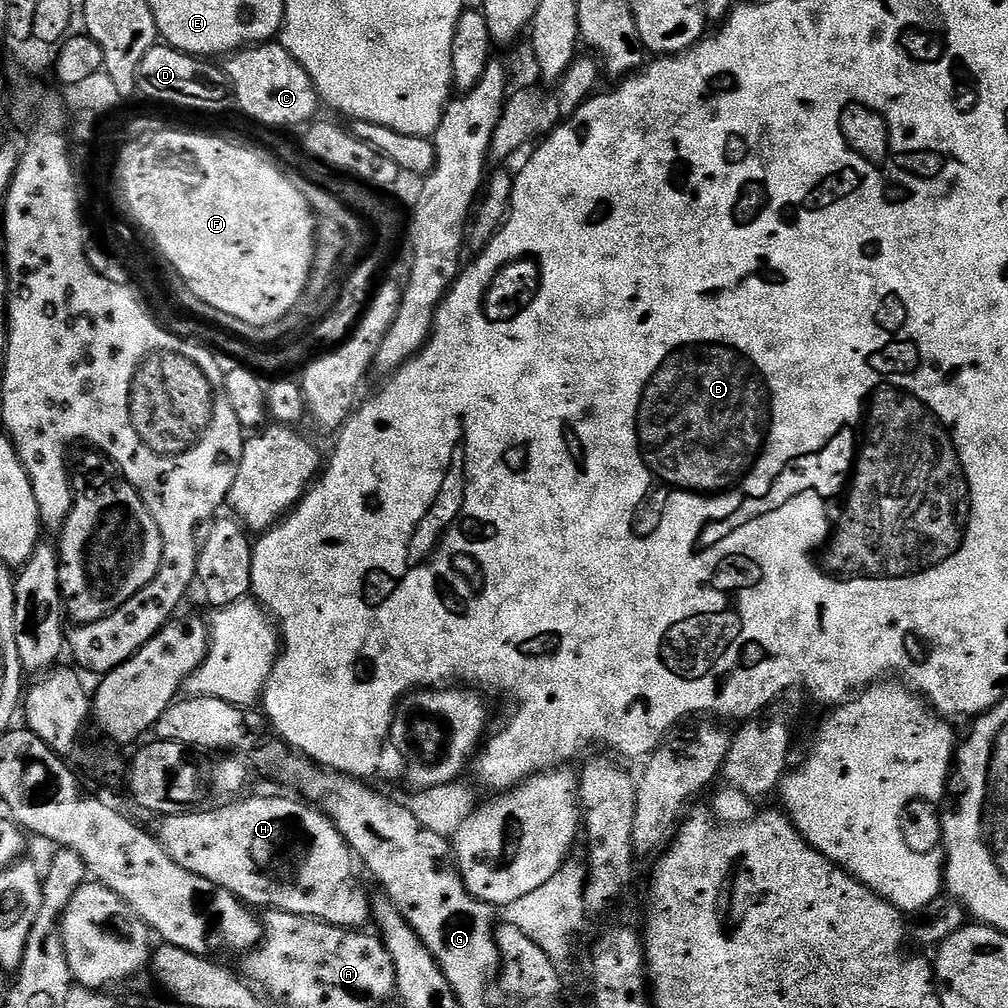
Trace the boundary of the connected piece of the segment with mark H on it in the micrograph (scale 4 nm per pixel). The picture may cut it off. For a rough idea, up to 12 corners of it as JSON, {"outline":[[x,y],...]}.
{"outline":[[252,796],[161,816],[190,874],[253,909],[369,926],[319,807]]}

